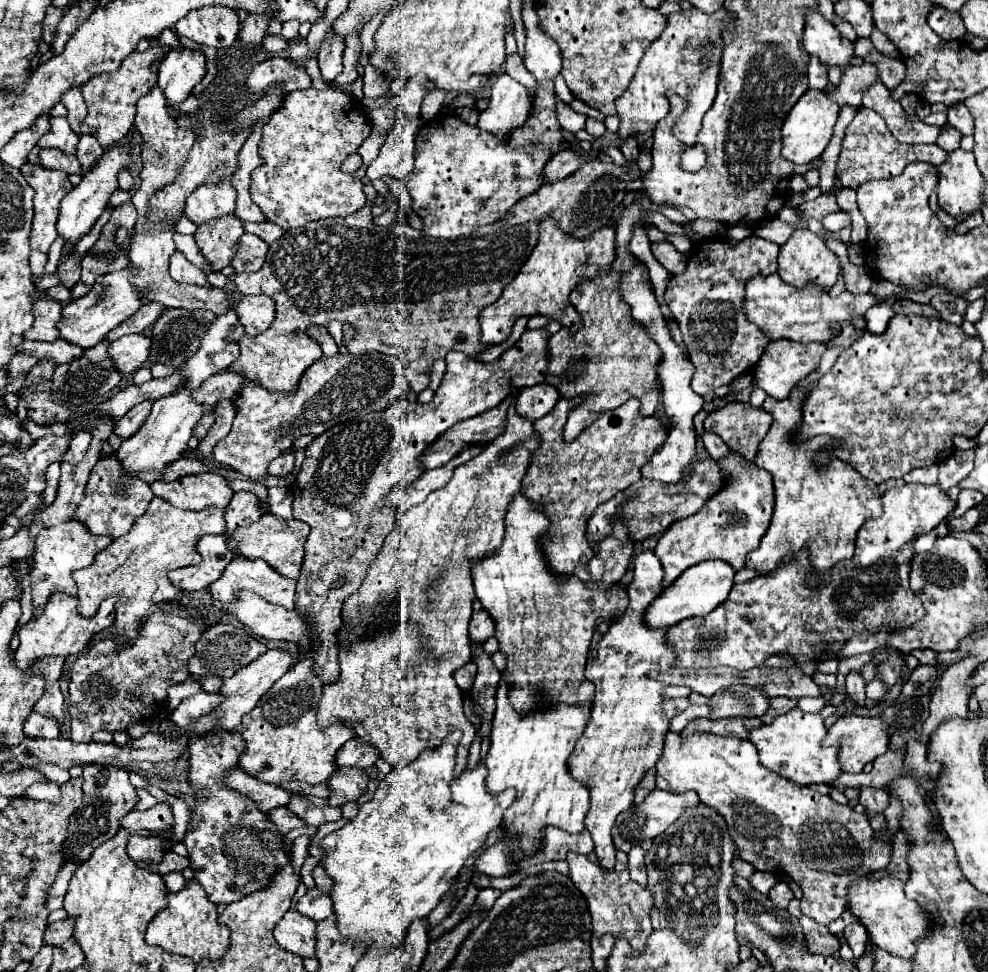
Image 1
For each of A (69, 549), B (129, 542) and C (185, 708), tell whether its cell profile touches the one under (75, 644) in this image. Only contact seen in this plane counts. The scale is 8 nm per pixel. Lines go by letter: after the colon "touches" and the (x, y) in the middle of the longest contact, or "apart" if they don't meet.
A: touches (48, 597)
B: touches (98, 608)
C: apart

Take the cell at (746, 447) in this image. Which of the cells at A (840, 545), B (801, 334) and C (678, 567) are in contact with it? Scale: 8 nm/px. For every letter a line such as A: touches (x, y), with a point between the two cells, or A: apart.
A: touches (767, 430)
B: apart
C: touches (742, 454)

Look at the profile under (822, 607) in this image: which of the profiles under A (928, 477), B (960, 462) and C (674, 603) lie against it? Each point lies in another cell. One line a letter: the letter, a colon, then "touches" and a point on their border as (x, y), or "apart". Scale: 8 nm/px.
A: touches (921, 483)
B: touches (941, 487)
C: touches (705, 614)

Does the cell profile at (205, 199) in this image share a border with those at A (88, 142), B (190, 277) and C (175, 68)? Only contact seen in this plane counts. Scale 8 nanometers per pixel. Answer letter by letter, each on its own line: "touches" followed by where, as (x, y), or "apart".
A: apart
B: apart
C: apart

